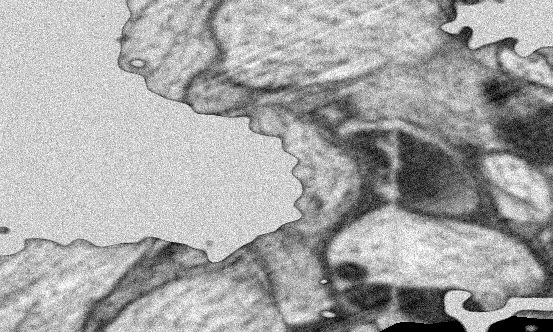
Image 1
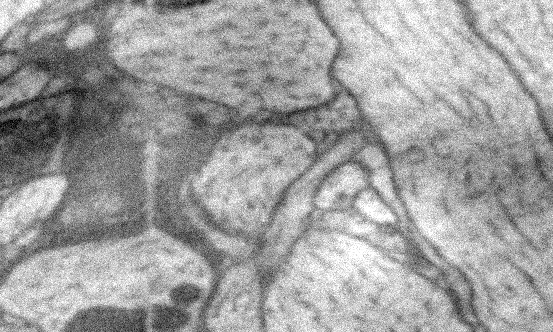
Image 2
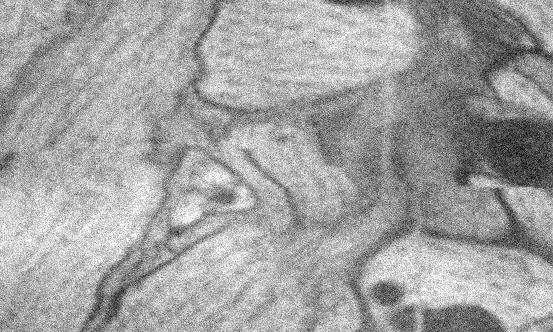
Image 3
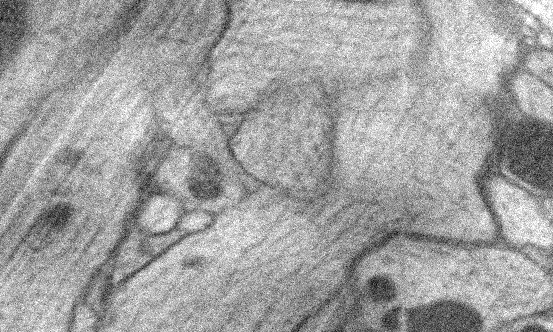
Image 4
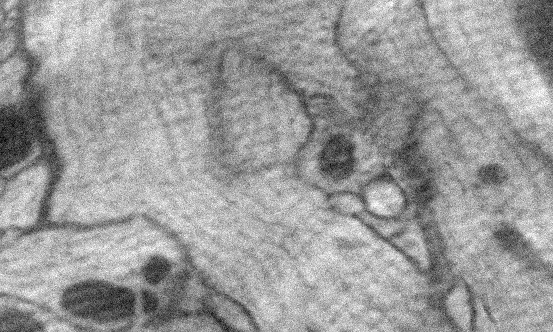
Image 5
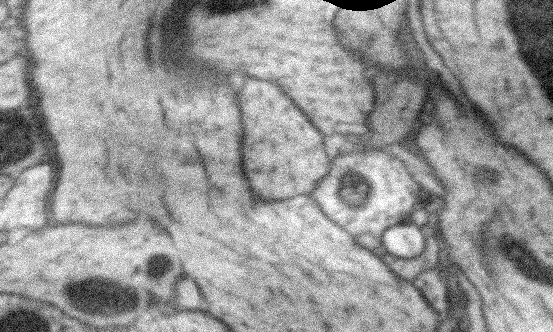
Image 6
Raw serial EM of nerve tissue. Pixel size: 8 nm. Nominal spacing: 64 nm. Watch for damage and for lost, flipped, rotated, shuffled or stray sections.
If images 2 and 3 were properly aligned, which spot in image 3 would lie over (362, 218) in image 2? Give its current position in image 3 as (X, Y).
(206, 218)

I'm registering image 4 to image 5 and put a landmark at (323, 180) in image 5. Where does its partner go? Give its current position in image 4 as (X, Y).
(218, 198)

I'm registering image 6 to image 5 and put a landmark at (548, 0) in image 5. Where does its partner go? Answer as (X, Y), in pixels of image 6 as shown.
(544, 1)

